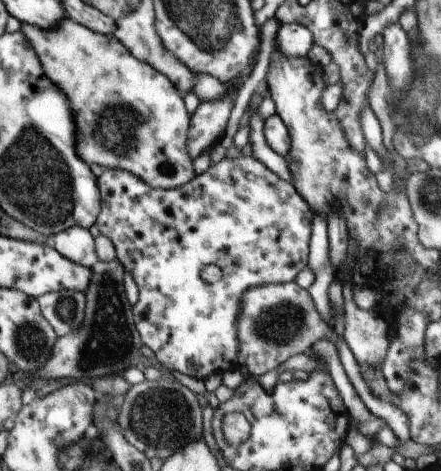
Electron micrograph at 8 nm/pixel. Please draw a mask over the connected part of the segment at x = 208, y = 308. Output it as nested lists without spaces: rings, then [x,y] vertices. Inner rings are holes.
[[[240,156],[236,159],[227,159],[212,163],[207,173],[196,175],[193,181],[189,181],[181,187],[175,189],[153,189],[149,187],[143,179],[131,175],[129,171],[121,169],[106,169],[97,179],[100,189],[101,213],[97,217],[95,225],[100,233],[109,237],[115,245],[117,259],[123,264],[124,270],[133,275],[137,289],[139,289],[138,301],[133,304],[133,319],[135,327],[141,337],[141,343],[147,345],[161,364],[161,370],[164,375],[168,376],[173,371],[178,371],[185,375],[191,375],[195,379],[206,381],[215,373],[226,372],[237,366],[237,313],[241,309],[241,297],[247,289],[259,287],[259,285],[269,285],[269,283],[285,283],[295,280],[299,271],[309,265],[309,242],[311,241],[311,223],[313,223],[313,212],[307,205],[307,202],[299,195],[295,186],[284,179],[281,179],[273,171],[269,171],[265,165],[257,161],[253,156]],[[214,263],[221,269],[223,277],[218,283],[207,283],[201,277],[201,270],[205,265]]]

